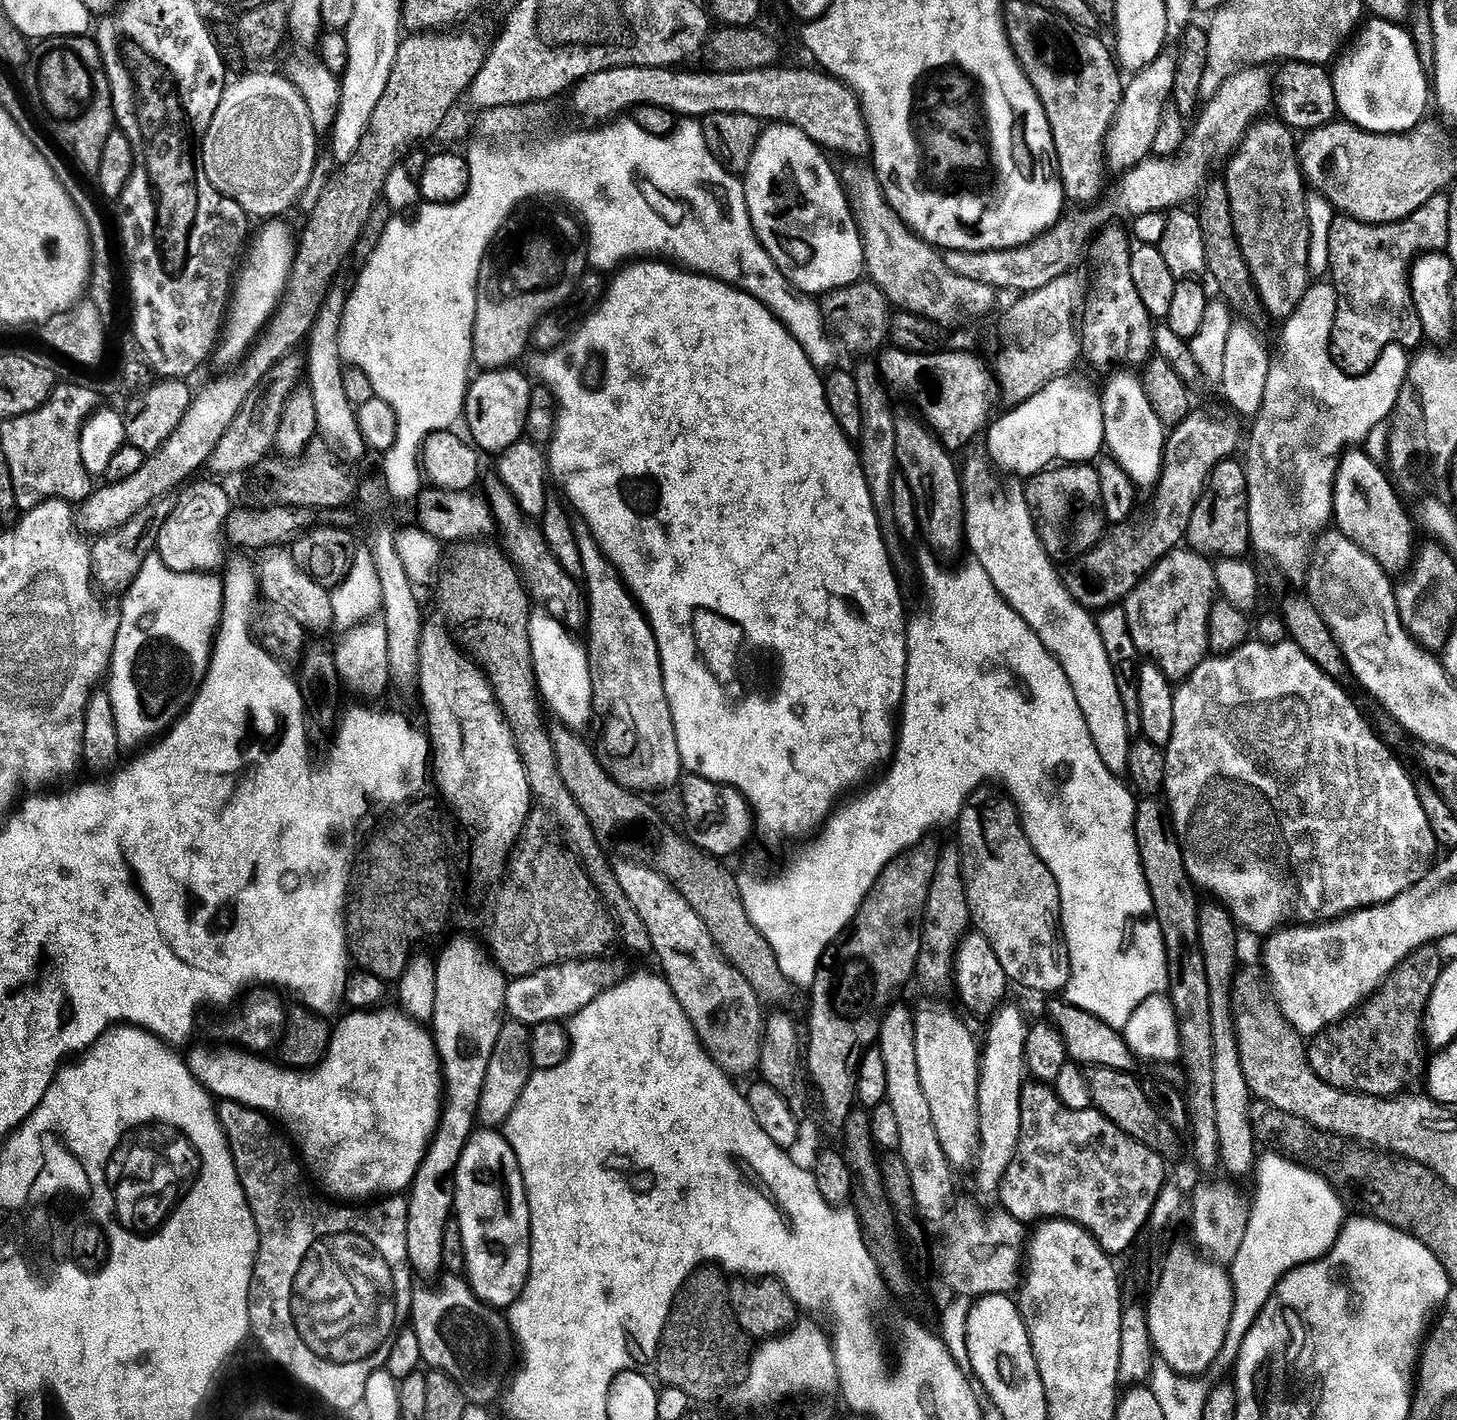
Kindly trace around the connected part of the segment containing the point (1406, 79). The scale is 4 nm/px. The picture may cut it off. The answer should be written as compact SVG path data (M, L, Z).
M1380 22L1377 25L1377 28L1368 28L1364 33L1361 31L1360 41L1353 46L1352 53L1335 65L1336 72L1334 70L1331 73L1331 79L1336 107L1347 123L1364 128L1367 132L1408 132L1425 115L1424 99L1427 96L1429 99L1430 96L1430 80L1426 75L1426 68L1424 72L1420 65L1420 58L1411 38L1400 29L1403 27L1392 22Z

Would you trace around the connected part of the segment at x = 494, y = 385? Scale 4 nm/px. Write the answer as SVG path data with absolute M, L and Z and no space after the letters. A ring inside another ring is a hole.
M519 367L498 368L495 370L484 370L479 374L480 377L473 379L468 385L468 394L464 398L464 415L463 423L468 423L468 432L476 439L475 447L481 453L496 452L495 454L503 454L515 444L521 443L522 437L526 432L528 423L528 407L532 401L533 381L530 382L518 370Z

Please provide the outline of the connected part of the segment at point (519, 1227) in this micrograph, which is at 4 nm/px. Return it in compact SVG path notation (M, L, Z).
M473 1131L462 1150L454 1177L454 1224L460 1233L460 1241L464 1247L464 1272L468 1287L484 1304L489 1304L497 1310L507 1310L519 1300L528 1281L532 1257L530 1243L532 1227L528 1209L528 1191L524 1188L524 1179L520 1177L516 1155L507 1139L496 1132L499 1131Z

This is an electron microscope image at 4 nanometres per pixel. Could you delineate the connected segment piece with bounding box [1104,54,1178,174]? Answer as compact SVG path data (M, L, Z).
M1161 54L1125 83L1124 96L1104 142L1106 164L1111 171L1113 168L1118 174L1123 173L1153 155L1152 146L1162 134L1160 123L1164 120L1164 107L1169 107L1172 98L1177 67L1175 59Z

